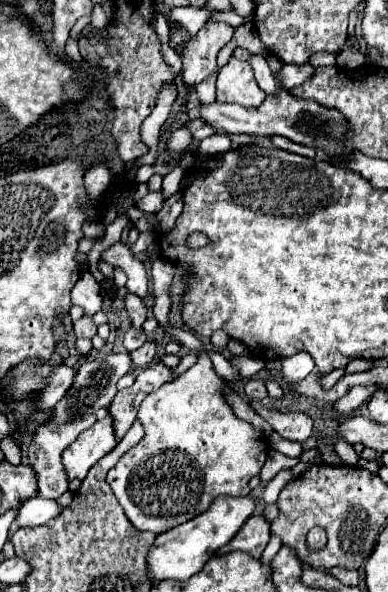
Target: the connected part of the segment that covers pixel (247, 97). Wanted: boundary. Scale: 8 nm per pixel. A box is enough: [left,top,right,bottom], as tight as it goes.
[216,58,266,108]

